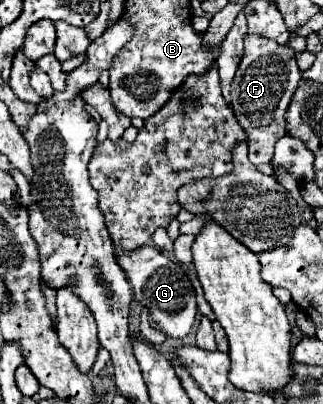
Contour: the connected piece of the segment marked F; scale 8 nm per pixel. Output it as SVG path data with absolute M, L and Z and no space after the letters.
M251 34L245 38L245 56L235 74L235 82L231 84L231 106L237 122L247 134L249 160L255 166L271 162L275 142L287 134L285 112L299 80L301 70L297 70L295 50L289 44L281 46L275 40Z

